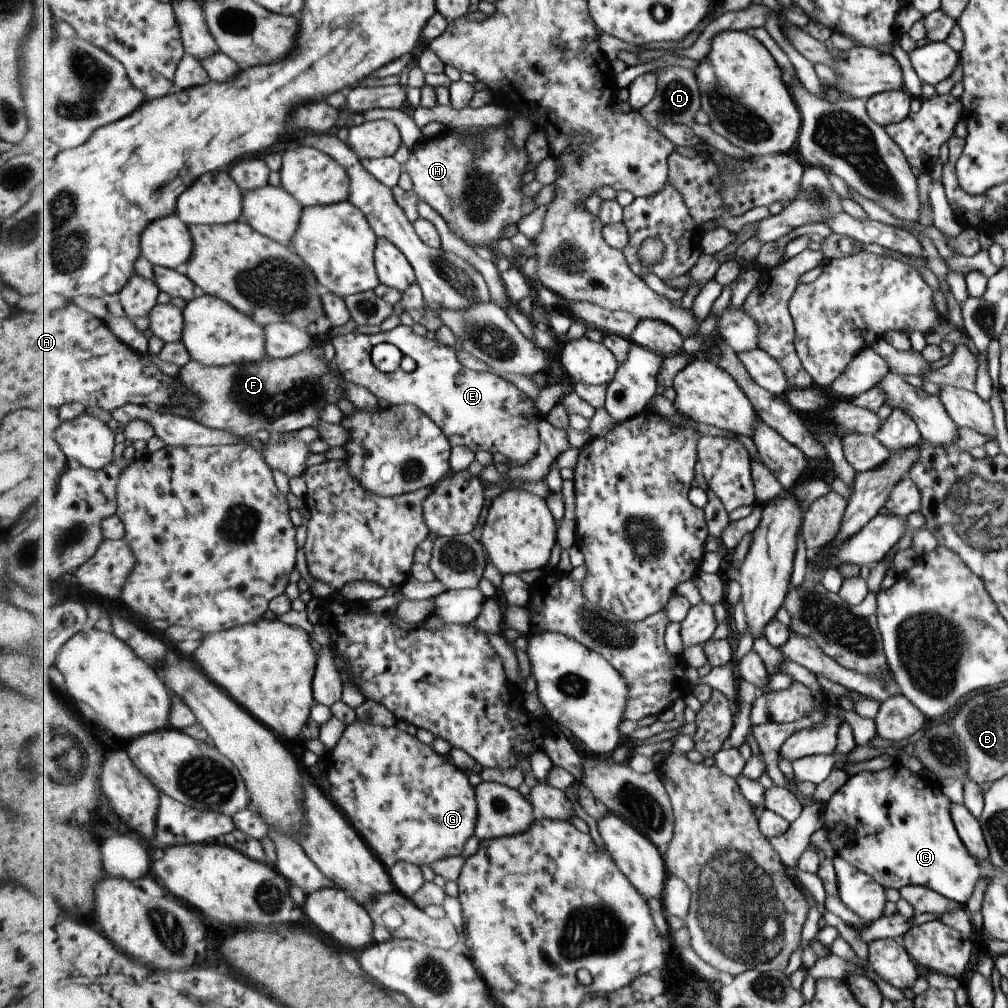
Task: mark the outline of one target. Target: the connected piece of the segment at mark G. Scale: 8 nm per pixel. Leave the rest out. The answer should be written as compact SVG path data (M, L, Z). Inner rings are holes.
M355 720L350 725L346 725L345 732L341 742L332 750L329 759L326 760L326 778L329 782L329 794L333 796L333 800L337 802L337 808L341 808L341 812L345 812L345 816L349 818L349 822L361 833L361 836L368 840L369 846L377 852L377 856L385 861L385 864L392 868L397 862L413 862L421 867L423 865L431 865L437 860L448 859L463 855L465 844L468 844L469 838L475 835L477 826L477 818L479 818L479 810L477 810L477 793L476 786L471 786L471 780L465 776L463 770L451 764L445 756L440 755L432 746L423 744L415 735L411 736L399 728L378 726L374 721L362 722Z

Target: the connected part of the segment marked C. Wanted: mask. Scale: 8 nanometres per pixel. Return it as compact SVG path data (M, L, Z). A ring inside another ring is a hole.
M897 761L880 771L857 772L848 775L841 785L823 804L823 829L843 822L851 832L855 842L835 855L847 864L852 864L859 872L870 876L885 888L900 889L907 885L919 885L938 892L941 896L964 905L973 892L977 880L1000 881L995 868L987 860L975 860L961 842L949 814L950 800L941 792L936 783L923 782L917 774L898 764Z

